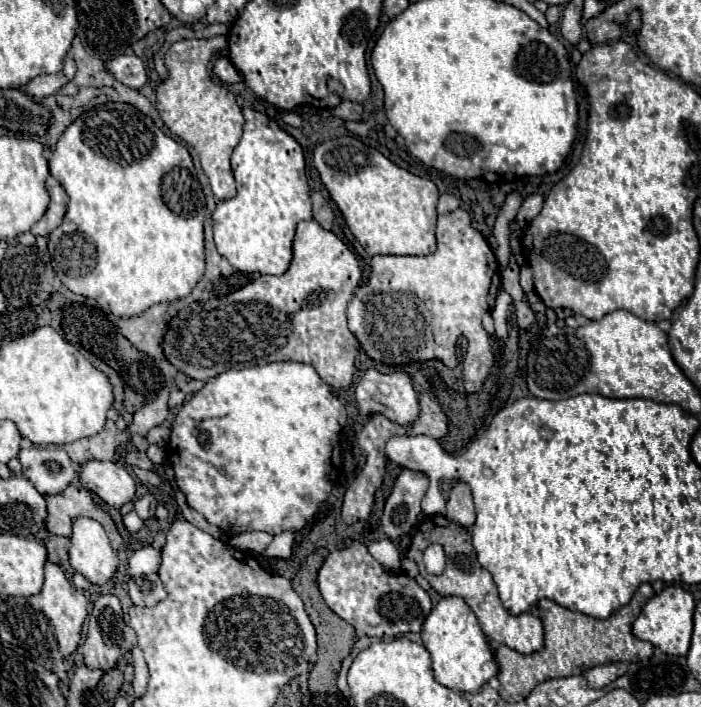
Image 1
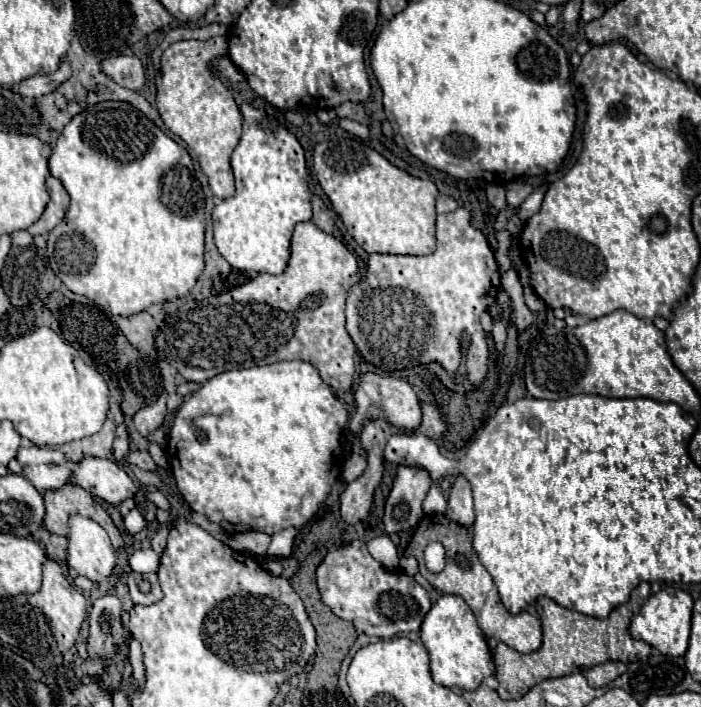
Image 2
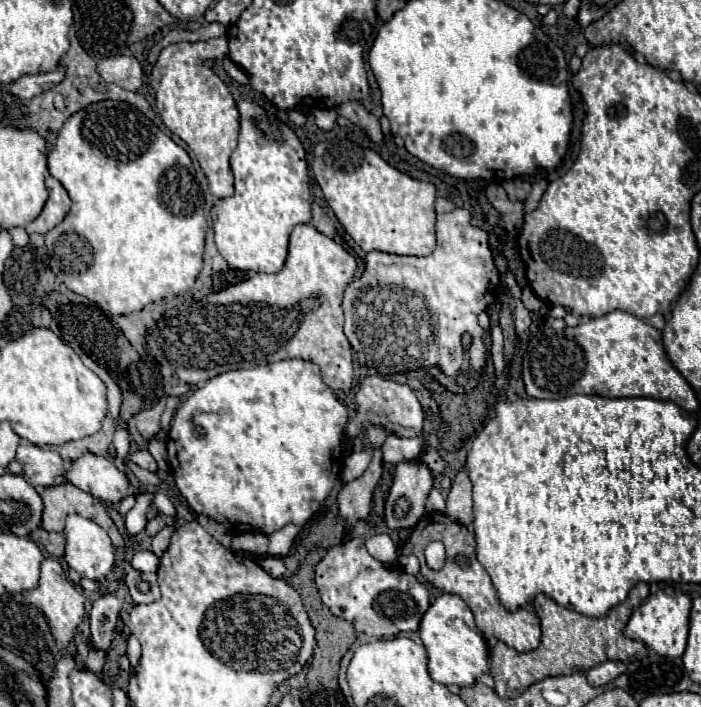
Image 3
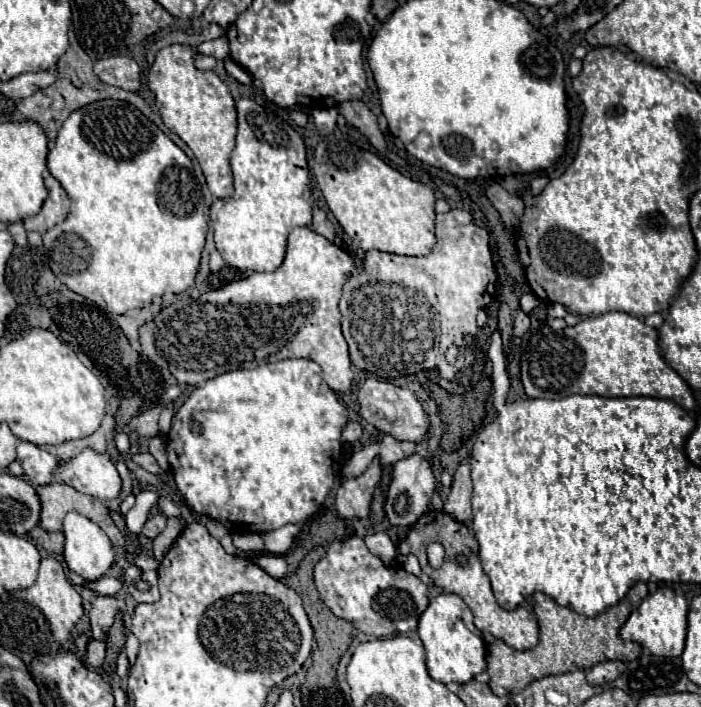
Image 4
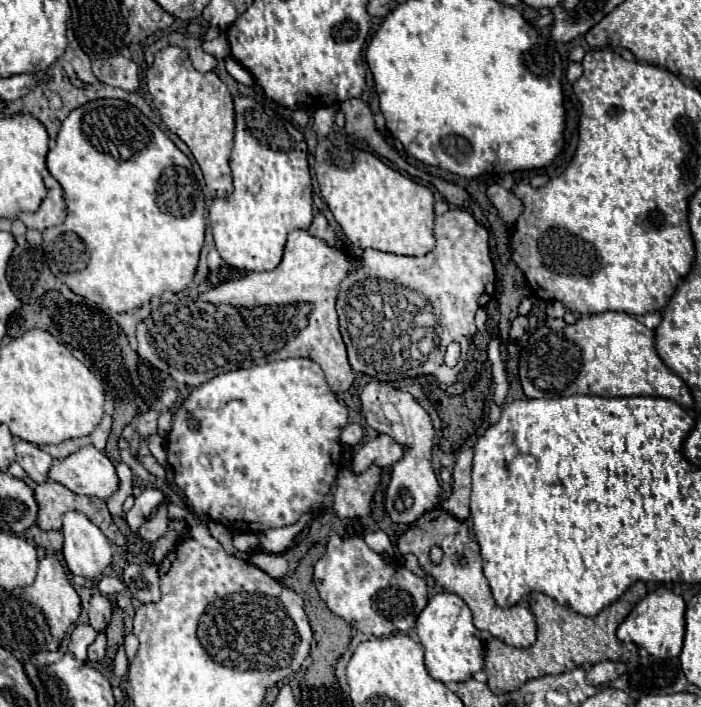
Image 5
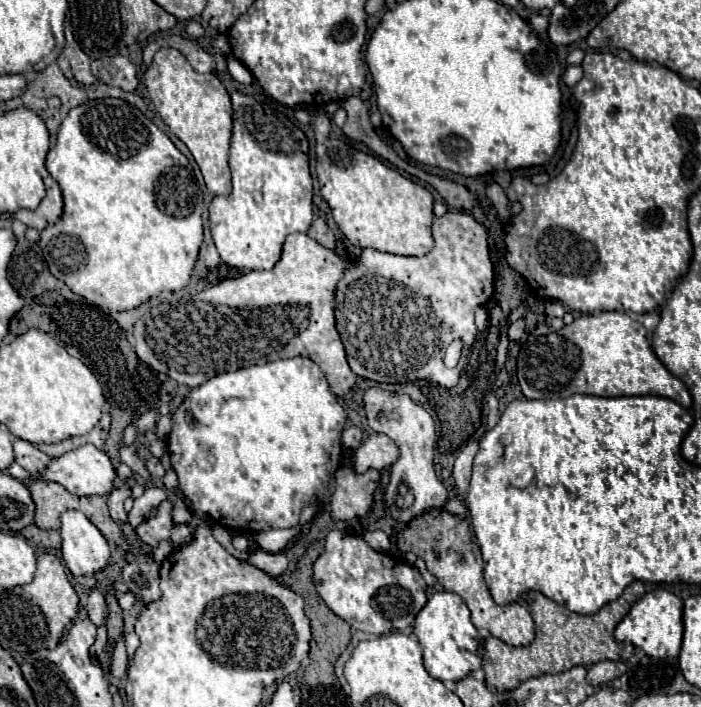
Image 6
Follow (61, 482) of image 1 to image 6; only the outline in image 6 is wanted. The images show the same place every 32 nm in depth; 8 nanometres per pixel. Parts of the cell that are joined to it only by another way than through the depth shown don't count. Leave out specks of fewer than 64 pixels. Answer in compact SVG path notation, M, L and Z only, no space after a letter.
M20 438L14 440L14 454L16 454L16 462L32 474L42 470L50 462L50 458L44 452L40 452L34 444Z

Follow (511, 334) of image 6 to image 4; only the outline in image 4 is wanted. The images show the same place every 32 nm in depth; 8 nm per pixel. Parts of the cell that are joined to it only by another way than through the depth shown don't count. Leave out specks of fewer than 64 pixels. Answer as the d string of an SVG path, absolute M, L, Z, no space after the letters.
M519 307L514 319L514 328L512 328L512 336L522 337L530 327L529 315Z

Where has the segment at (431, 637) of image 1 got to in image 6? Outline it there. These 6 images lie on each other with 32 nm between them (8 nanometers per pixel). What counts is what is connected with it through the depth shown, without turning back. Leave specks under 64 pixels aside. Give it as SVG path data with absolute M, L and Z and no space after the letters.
M436 592L428 598L426 606L414 620L414 634L422 646L424 668L432 678L442 682L462 680L482 664L482 638L470 622L470 610L464 600L454 592Z

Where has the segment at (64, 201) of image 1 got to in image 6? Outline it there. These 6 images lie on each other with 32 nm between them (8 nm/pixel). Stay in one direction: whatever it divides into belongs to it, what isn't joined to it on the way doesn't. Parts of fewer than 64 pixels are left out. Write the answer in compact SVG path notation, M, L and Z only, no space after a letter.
M50 174L44 176L44 184L46 184L46 196L42 198L40 206L36 210L18 210L14 214L16 220L22 220L26 226L32 228L46 228L48 224L58 222L60 214L62 214L62 194L60 194L60 186L50 178Z

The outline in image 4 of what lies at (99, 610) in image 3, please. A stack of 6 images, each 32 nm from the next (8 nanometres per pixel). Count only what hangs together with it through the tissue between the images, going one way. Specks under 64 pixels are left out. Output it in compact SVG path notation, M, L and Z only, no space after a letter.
M96 594L96 598L92 600L92 606L90 606L90 628L94 632L94 638L102 638L108 628L112 626L114 622L114 616L118 612L118 600L112 598L112 596L102 596L102 594Z

